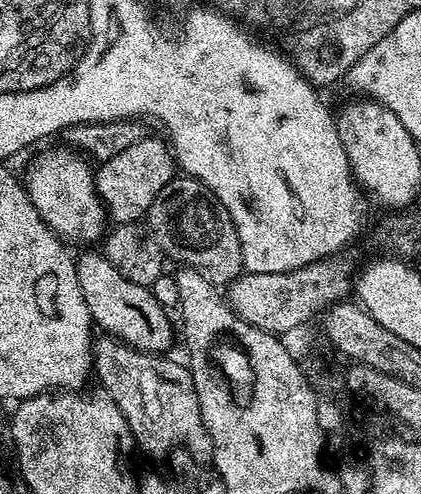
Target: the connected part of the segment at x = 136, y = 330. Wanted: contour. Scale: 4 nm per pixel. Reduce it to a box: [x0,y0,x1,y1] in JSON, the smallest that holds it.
[76,250,175,354]

